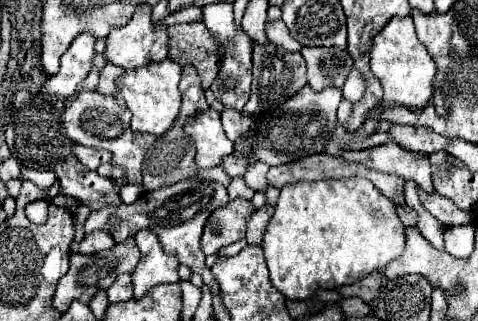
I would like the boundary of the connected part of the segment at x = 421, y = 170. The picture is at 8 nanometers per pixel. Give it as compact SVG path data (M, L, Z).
M392 141L372 147L372 149L364 149L364 151L344 151L342 159L358 161L370 169L398 175L402 179L412 179L426 193L434 193L432 179L430 179L428 155L404 151L402 147L396 147L396 143L392 143Z

